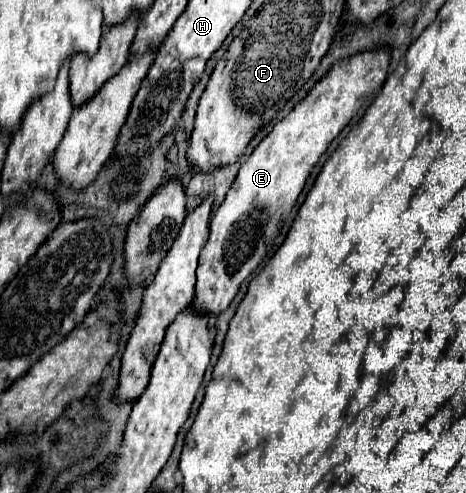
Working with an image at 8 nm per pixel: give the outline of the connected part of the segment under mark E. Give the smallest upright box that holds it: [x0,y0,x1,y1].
[193,50,391,316]

